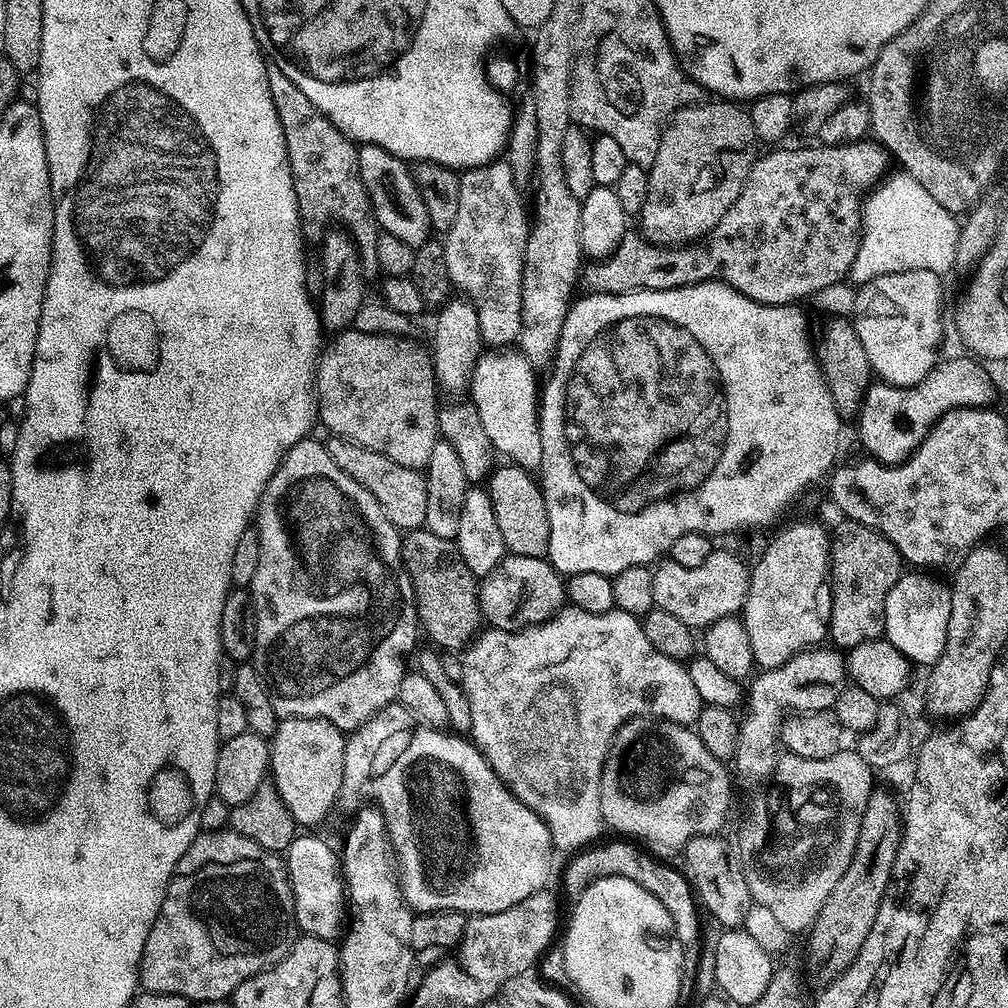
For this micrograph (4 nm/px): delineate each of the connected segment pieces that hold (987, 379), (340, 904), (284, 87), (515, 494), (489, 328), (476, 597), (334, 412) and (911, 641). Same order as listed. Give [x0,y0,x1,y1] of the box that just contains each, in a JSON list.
[[858,355,994,464],[286,834,346,941],[266,61,378,273],[486,467,550,558],[442,158,530,346],[403,530,482,650],[314,330,438,470],[884,570,952,666]]

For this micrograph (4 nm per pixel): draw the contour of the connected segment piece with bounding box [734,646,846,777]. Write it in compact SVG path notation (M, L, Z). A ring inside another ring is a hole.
M813 646L777 668L765 668L746 688L744 716L739 717L740 733L734 765L744 776L773 775L777 764L780 731L793 714L826 712L836 707L838 694L846 686L846 660L835 647Z

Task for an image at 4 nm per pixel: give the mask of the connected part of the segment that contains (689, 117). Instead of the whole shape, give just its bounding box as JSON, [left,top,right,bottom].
[638,98,758,246]

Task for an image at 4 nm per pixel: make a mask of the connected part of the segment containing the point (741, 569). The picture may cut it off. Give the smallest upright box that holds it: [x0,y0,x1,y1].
[654,550,749,630]

